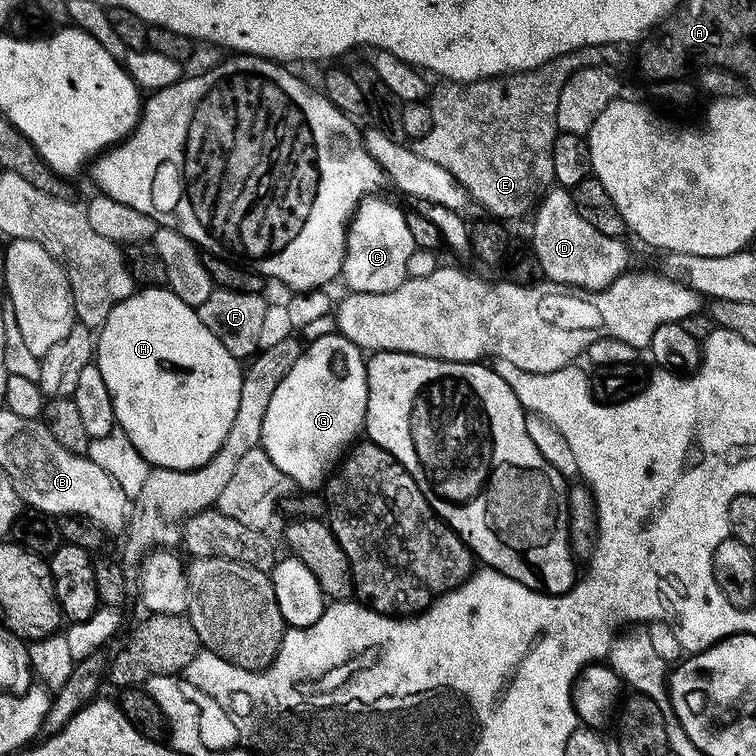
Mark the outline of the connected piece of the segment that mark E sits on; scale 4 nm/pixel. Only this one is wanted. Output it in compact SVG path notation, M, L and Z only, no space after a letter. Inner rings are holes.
M595 44L594 46L586 46L585 48L579 48L573 52L562 54L558 58L551 60L549 64L543 64L541 68L535 68L534 70L513 72L507 76L492 76L489 80L475 80L469 84L458 84L455 82L441 83L438 118L433 119L432 125L430 126L430 134L426 134L420 140L415 141L415 150L422 158L430 158L430 162L435 162L438 166L442 166L442 170L450 170L450 174L467 190L469 197L471 197L475 203L477 200L477 202L488 211L485 213L487 213L489 217L495 218L497 221L501 222L516 220L519 216L524 215L527 217L529 213L537 207L538 201L543 197L544 193L549 191L554 184L554 142L558 135L555 114L557 113L558 100L562 86L565 86L567 80L580 68L605 66L605 68L613 70L619 69L619 64L624 60L624 56L620 52L623 51L615 44Z

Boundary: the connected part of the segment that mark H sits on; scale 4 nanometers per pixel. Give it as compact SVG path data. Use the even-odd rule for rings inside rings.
M144 286L133 292L130 298L118 302L114 310L110 310L110 318L106 318L103 328L99 329L95 342L94 363L102 372L102 379L106 382L110 398L113 400L119 431L124 432L126 438L130 438L130 442L134 442L138 454L142 454L142 458L146 458L152 468L194 470L210 462L210 458L218 454L222 442L226 442L226 434L230 434L230 426L234 426L238 394L242 390L242 364L230 354L230 350L226 350L226 346L222 346L222 342L218 342L218 338L214 338L214 334L210 334L210 330L206 330L206 326L202 326L202 318L197 309L186 306L186 302L182 302L182 298L178 298L178 294L174 294L167 286Z

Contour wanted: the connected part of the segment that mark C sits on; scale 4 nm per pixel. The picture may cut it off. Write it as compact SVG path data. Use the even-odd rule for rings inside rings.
M380 194L365 196L348 221L342 280L353 292L386 294L398 290L398 286L408 279L406 262L410 262L410 254L417 246L414 238L410 238L410 226L406 226L405 209L382 197Z

